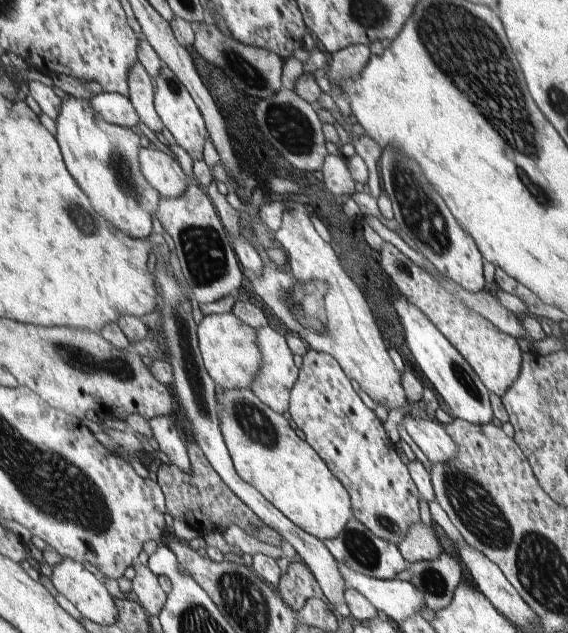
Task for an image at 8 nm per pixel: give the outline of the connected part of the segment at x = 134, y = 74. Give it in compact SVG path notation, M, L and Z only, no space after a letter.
M139 60L128 72L128 82L130 85L130 100L134 108L138 110L140 122L149 130L159 136L159 132L164 130L164 120L156 108L153 78L148 74L148 70Z

